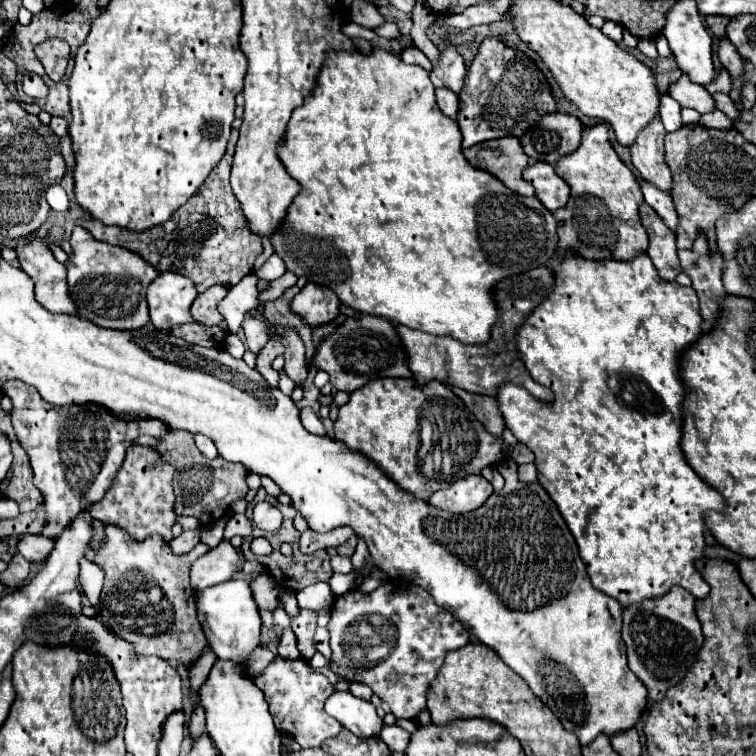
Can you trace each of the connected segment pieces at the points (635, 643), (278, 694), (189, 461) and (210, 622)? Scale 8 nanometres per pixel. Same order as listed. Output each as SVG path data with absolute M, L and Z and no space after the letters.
M672 587L672 591L658 599L646 599L624 609L622 639L626 643L628 667L646 683L652 701L660 699L678 679L682 679L682 675L686 675L686 669L690 669L690 663L694 663L696 653L702 647L704 637L694 603L694 595L686 589Z
M276 657L260 675L252 677L252 681L266 697L276 729L282 735L288 733L300 747L320 747L322 741L336 737L342 731L342 725L324 711L324 701L334 693L332 683L304 659Z
M168 431L166 435L158 437L158 445L154 449L162 455L166 463L176 469L174 481L174 513L176 515L190 515L196 517L202 527L210 527L214 521L222 519L228 513L228 507L236 499L244 499L248 493L246 475L248 471L240 463L228 463L222 457L208 461L188 431Z
M224 581L210 589L198 593L196 599L196 619L206 635L208 649L218 655L218 659L230 659L244 663L248 655L260 645L260 615L254 599L250 597L250 587L246 581Z

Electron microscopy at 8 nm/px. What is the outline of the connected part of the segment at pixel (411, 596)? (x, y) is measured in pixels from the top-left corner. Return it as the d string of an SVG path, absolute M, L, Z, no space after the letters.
M380 585L378 589L374 589L372 593L358 593L358 591L350 591L346 593L344 597L338 597L334 607L332 607L332 619L328 623L328 631L330 631L330 647L332 647L332 663L330 663L330 669L340 675L342 679L348 679L348 681L356 681L356 683L364 683L368 685L384 703L388 703L390 711L394 713L394 717L404 717L404 719L416 719L418 713L422 709L426 709L426 691L430 687L430 681L436 677L438 673L438 667L444 663L444 657L448 651L454 651L458 647L464 647L470 639L470 635L466 633L466 629L462 627L462 623L458 619L454 619L448 611L442 611L434 599L430 599L430 595L426 595L426 591L414 587L414 585Z

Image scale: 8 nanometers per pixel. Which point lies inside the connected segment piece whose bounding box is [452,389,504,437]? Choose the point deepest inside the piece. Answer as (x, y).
(484, 408)

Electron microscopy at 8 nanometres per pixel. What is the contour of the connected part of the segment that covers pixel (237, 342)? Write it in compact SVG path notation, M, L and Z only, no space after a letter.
M236 334L228 335L225 339L224 345L225 350L238 359L242 358L246 351L245 346Z

